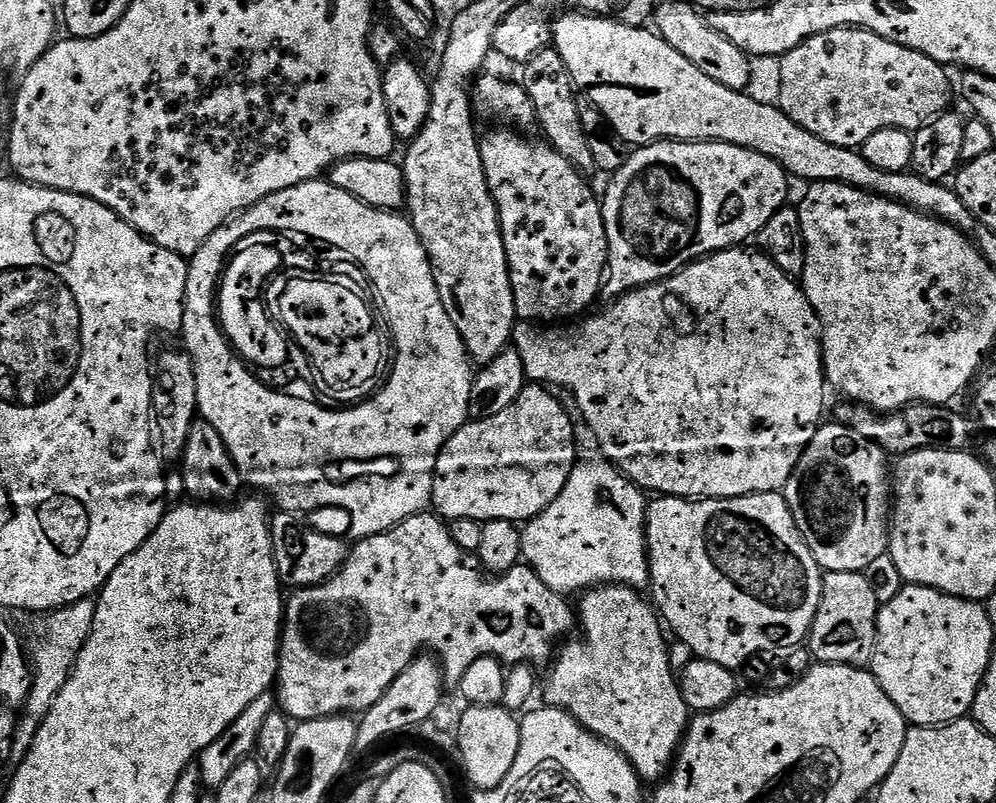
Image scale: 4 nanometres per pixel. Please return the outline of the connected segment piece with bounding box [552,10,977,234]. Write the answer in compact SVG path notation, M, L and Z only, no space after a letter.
M583 10L575 11L565 11L555 21L552 30L555 50L562 54L562 62L566 62L566 70L570 70L573 84L583 95L584 92L588 95L585 96L587 103L593 104L608 119L608 124L624 139L625 145L643 146L658 140L733 144L739 148L749 148L778 162L778 166L782 166L789 177L796 179L797 176L804 180L803 182L838 182L854 186L863 192L872 192L875 196L885 196L887 200L898 200L917 212L953 224L965 234L971 233L971 228L977 227L970 210L962 206L958 194L947 183L927 180L911 171L878 170L878 166L870 166L870 162L866 162L863 151L823 141L817 134L812 134L798 122L792 121L775 103L763 104L762 101L748 96L747 91L735 92L722 86L722 82L714 82L714 78L706 78L706 74L702 74L702 70L694 66L694 62L682 58L682 54L678 54L678 50L674 50L674 46L666 43L655 31L647 27L635 28L619 24L606 16L594 16Z

